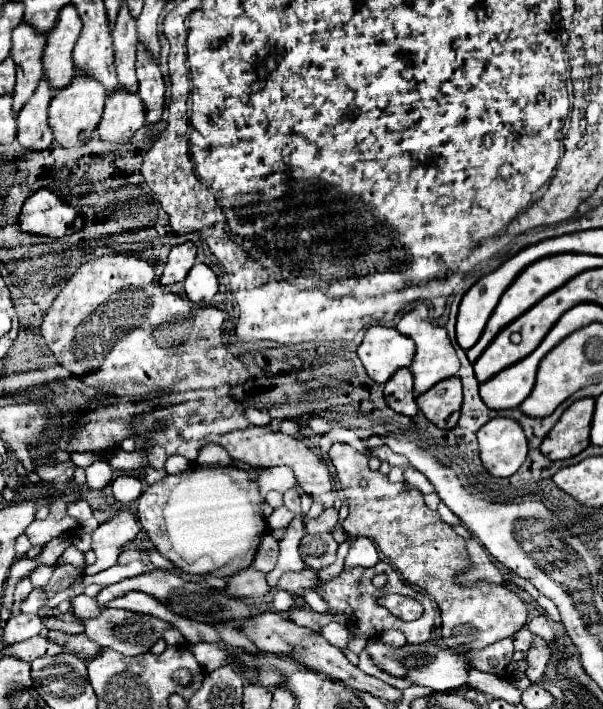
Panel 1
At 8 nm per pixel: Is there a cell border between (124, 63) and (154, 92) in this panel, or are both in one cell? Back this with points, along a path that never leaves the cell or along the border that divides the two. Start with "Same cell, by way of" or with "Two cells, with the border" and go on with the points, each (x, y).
Two cells, with the border (137, 93), (139, 91), (139, 81), (136, 75), (135, 64), (137, 61), (137, 46), (139, 44)

